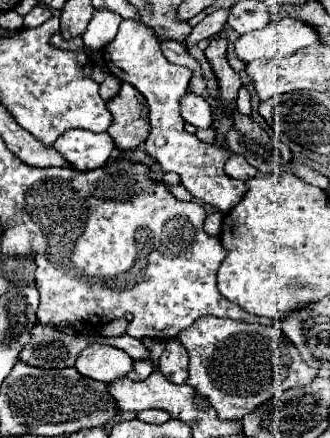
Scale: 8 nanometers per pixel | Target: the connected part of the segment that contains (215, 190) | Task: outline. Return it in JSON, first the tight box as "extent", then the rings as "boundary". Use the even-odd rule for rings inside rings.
{"extent":[105,20,245,212],"boundary":[[[123,20],[119,32],[113,42],[105,48],[105,60],[111,62],[109,70],[121,82],[133,84],[147,100],[149,106],[149,124],[151,134],[145,140],[145,148],[149,156],[153,156],[165,172],[177,172],[181,176],[183,186],[199,200],[215,206],[221,212],[229,212],[245,194],[245,184],[241,180],[233,180],[225,176],[223,166],[229,160],[231,152],[217,144],[205,144],[197,140],[193,134],[185,132],[183,118],[181,118],[181,96],[185,96],[189,88],[191,72],[183,66],[171,64],[163,52],[161,42],[153,28],[149,28],[141,20]]]}

